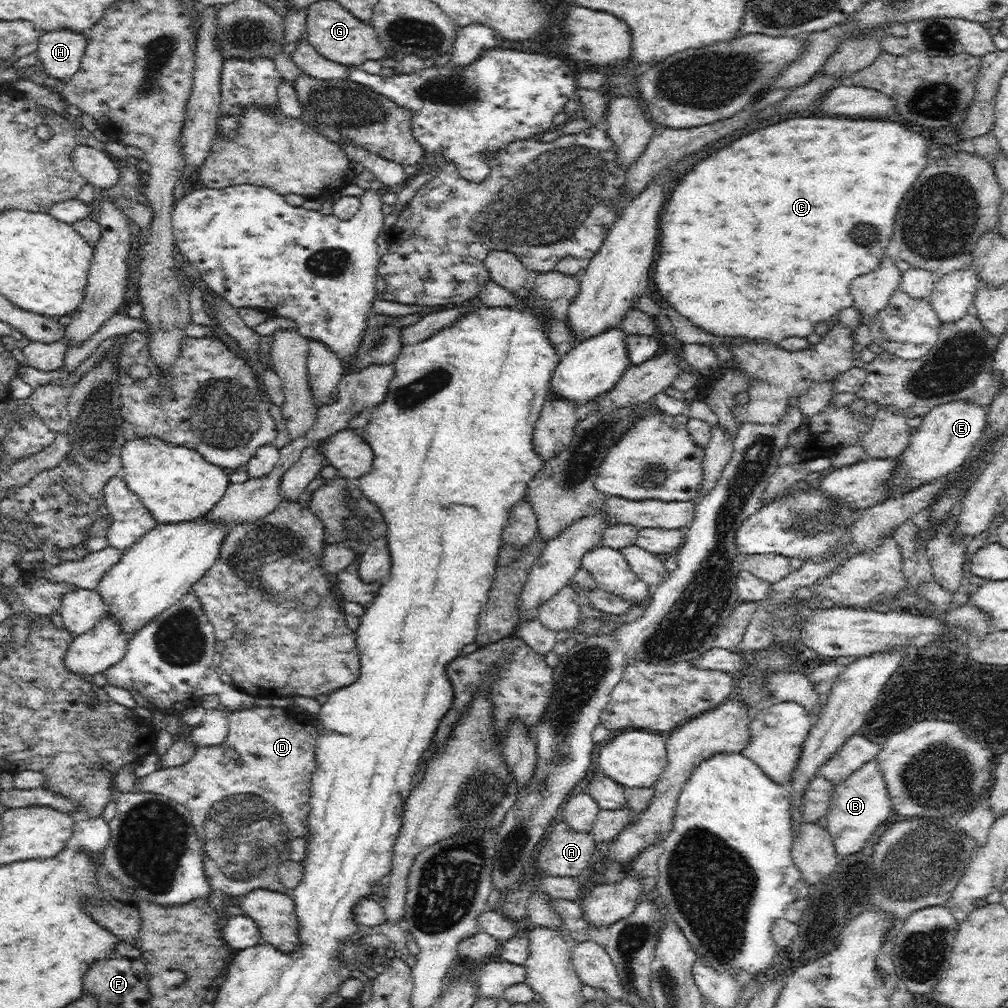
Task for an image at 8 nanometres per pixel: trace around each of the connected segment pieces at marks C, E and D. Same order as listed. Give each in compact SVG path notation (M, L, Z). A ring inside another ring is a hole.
M792 118L780 124L766 126L734 140L730 146L718 150L714 156L698 162L692 172L674 188L668 208L660 216L660 260L656 262L654 282L662 296L684 316L688 316L696 326L714 336L746 336L746 338L766 338L784 340L788 336L810 336L818 322L836 316L840 310L852 306L852 296L848 286L854 278L864 276L880 266L882 254L887 254L886 246L894 228L894 214L902 202L902 196L910 190L918 174L924 170L928 158L928 142L898 122L890 120L846 120L846 118Z
M955 400L928 412L916 434L911 435L910 446L900 456L900 466L891 480L891 488L895 491L890 497L904 495L906 490L913 491L936 478L959 471L974 456L974 447L985 438L987 414L984 407L970 400Z
M250 706L230 712L228 718L229 729L224 746L198 747L188 762L155 770L136 780L133 790L164 795L190 811L196 834L203 846L205 876L213 890L231 896L246 896L257 889L288 894L278 880L277 868L290 859L290 843L298 837L307 838L311 774L316 768L313 746L320 734L320 727L314 726L314 716L288 707ZM226 746L238 752L241 763L235 763L224 754Z

